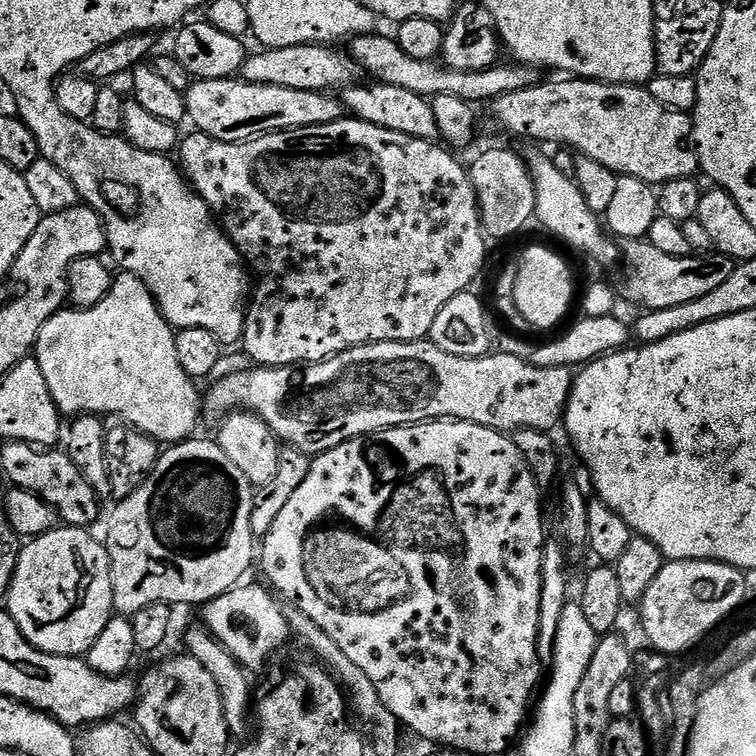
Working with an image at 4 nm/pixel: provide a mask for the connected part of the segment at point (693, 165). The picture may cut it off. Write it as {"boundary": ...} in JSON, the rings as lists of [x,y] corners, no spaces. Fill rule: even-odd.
{"boundary":[[[556,78],[560,80],[545,79],[539,84],[530,86],[526,90],[514,90],[510,94],[502,94],[496,100],[491,101],[492,116],[512,136],[525,136],[528,140],[549,140],[553,146],[567,146],[572,152],[589,156],[594,162],[602,162],[606,170],[616,173],[617,176],[633,176],[642,182],[659,186],[674,178],[695,177],[700,168],[700,158],[696,154],[696,145],[692,138],[692,118],[689,113],[675,112],[664,108],[662,102],[654,102],[654,98],[648,93],[647,87],[638,84],[603,84],[600,80],[585,80],[583,78]]]}

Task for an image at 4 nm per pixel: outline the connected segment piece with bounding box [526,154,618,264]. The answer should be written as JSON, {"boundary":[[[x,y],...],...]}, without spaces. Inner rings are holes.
{"boundary":[[[528,156],[526,163],[532,170],[532,181],[536,187],[536,215],[537,221],[544,223],[548,232],[553,232],[560,240],[565,240],[572,248],[601,260],[604,264],[612,264],[618,260],[618,248],[611,244],[613,241],[606,235],[602,227],[602,220],[597,213],[590,210],[582,190],[576,185],[575,179],[566,178],[554,166],[552,156]]]}

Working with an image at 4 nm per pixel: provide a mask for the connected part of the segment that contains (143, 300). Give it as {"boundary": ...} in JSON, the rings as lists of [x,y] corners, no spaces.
{"boundary":[[[121,271],[113,279],[112,288],[106,294],[106,298],[102,298],[102,302],[98,302],[98,306],[83,310],[61,311],[55,317],[53,323],[42,326],[42,334],[38,334],[36,339],[34,358],[42,370],[42,378],[46,378],[46,386],[50,386],[50,394],[54,398],[56,408],[60,411],[61,417],[75,418],[85,414],[99,414],[104,418],[109,418],[108,416],[121,416],[122,419],[129,420],[132,423],[129,425],[135,431],[145,432],[148,436],[153,436],[157,442],[179,442],[189,439],[195,433],[192,431],[195,430],[196,423],[200,420],[200,408],[202,412],[202,392],[196,389],[199,388],[197,381],[188,376],[186,370],[182,370],[182,362],[178,362],[176,332],[160,312],[160,308],[156,305],[156,299],[152,296],[152,291],[138,277],[132,276],[128,272]]]}

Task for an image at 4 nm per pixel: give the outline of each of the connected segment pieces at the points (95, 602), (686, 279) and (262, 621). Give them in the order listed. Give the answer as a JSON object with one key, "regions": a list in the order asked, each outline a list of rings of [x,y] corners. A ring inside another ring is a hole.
{"regions":[[[[57,526],[50,529],[46,534],[31,537],[20,549],[18,566],[14,570],[14,578],[8,587],[8,594],[6,597],[6,603],[8,604],[6,604],[6,611],[12,615],[22,635],[25,636],[35,648],[42,650],[46,654],[83,657],[94,646],[94,642],[98,642],[98,634],[102,634],[102,630],[106,630],[106,626],[113,618],[114,609],[112,603],[114,602],[114,590],[112,589],[112,563],[108,557],[107,547],[105,547],[101,541],[99,544],[99,542],[91,536],[92,534],[93,533],[87,528]]],[[[647,239],[630,240],[623,247],[622,260],[628,263],[628,281],[624,288],[628,291],[629,298],[634,303],[641,304],[641,309],[644,310],[670,310],[670,306],[682,306],[682,302],[694,302],[694,298],[703,298],[722,286],[722,282],[734,274],[737,266],[737,261],[719,254],[693,254],[686,258],[673,258],[671,254],[662,254],[662,250],[657,250]]],[[[241,583],[210,601],[203,609],[203,623],[216,640],[222,642],[226,650],[230,650],[239,664],[243,664],[245,669],[253,670],[252,668],[262,667],[271,652],[278,651],[290,640],[290,631],[283,607],[276,605],[277,597],[267,587],[259,588],[256,584],[248,583]]]]}

